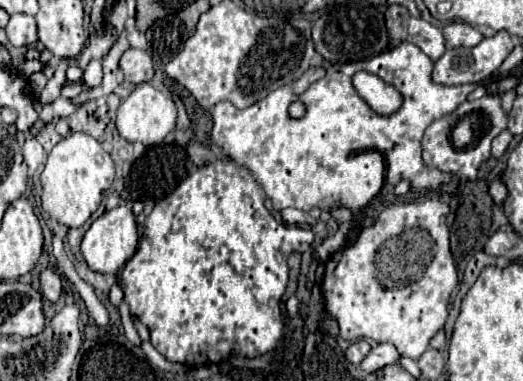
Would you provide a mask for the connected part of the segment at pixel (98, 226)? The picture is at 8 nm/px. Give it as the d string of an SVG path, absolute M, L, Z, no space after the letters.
M115 206L113 210L99 216L85 232L81 242L81 254L93 272L117 274L125 266L125 262L135 254L137 244L139 244L139 232L137 232L135 214L127 206Z

